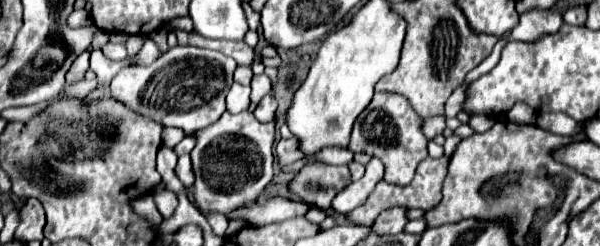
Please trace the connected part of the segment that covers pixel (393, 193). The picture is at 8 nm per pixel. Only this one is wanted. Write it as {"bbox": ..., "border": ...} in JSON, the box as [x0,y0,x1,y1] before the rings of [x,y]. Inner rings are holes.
{"bbox":[347,157,449,225],"border":[[[441,157],[441,159],[423,159],[417,167],[417,173],[413,177],[413,181],[405,187],[399,187],[399,185],[393,185],[393,183],[387,183],[387,181],[379,181],[375,191],[369,195],[367,203],[357,207],[355,211],[347,213],[355,223],[361,223],[361,225],[371,225],[375,221],[375,217],[385,211],[385,209],[391,209],[391,207],[405,207],[405,209],[429,209],[429,207],[435,207],[439,201],[441,201],[441,183],[445,179],[445,171],[447,171],[447,163],[449,159],[447,157]]]}

